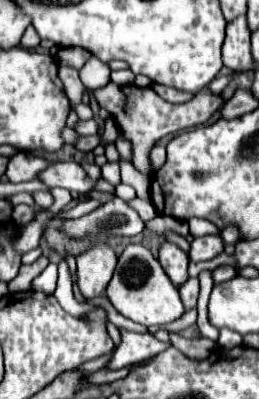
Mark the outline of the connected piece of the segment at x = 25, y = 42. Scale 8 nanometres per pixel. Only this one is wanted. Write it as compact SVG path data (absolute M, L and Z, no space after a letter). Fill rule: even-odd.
M29 25L29 27L25 29L25 33L23 33L21 47L25 47L25 49L35 49L35 47L39 47L39 35L37 35L37 31L35 31L31 25Z

